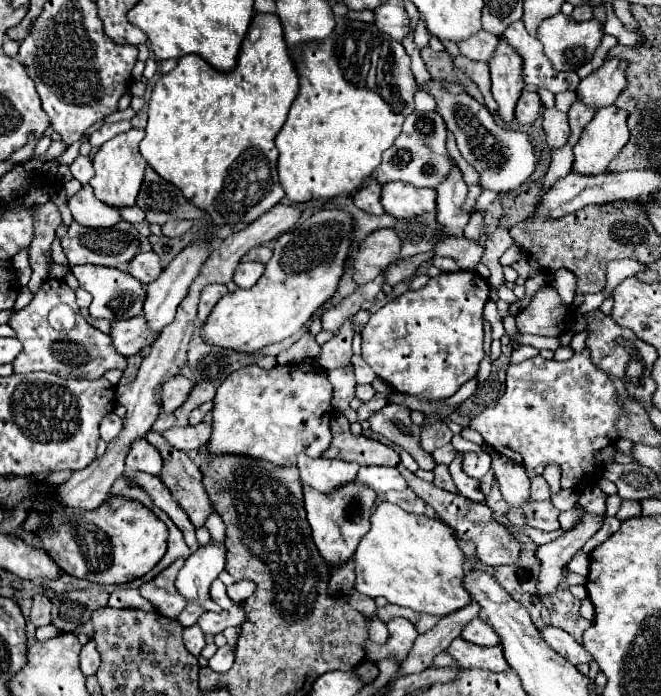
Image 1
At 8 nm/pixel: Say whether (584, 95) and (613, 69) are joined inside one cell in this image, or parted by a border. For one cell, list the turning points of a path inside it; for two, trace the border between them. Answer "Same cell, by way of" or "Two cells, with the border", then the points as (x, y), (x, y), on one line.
Same cell, by way of (607, 89)

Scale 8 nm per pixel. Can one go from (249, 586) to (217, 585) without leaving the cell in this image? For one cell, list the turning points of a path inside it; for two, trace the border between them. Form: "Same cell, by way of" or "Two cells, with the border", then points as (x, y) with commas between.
Two cells, with the border (227, 587), (227, 595), (229, 595), (229, 597), (233, 601), (242, 604)

